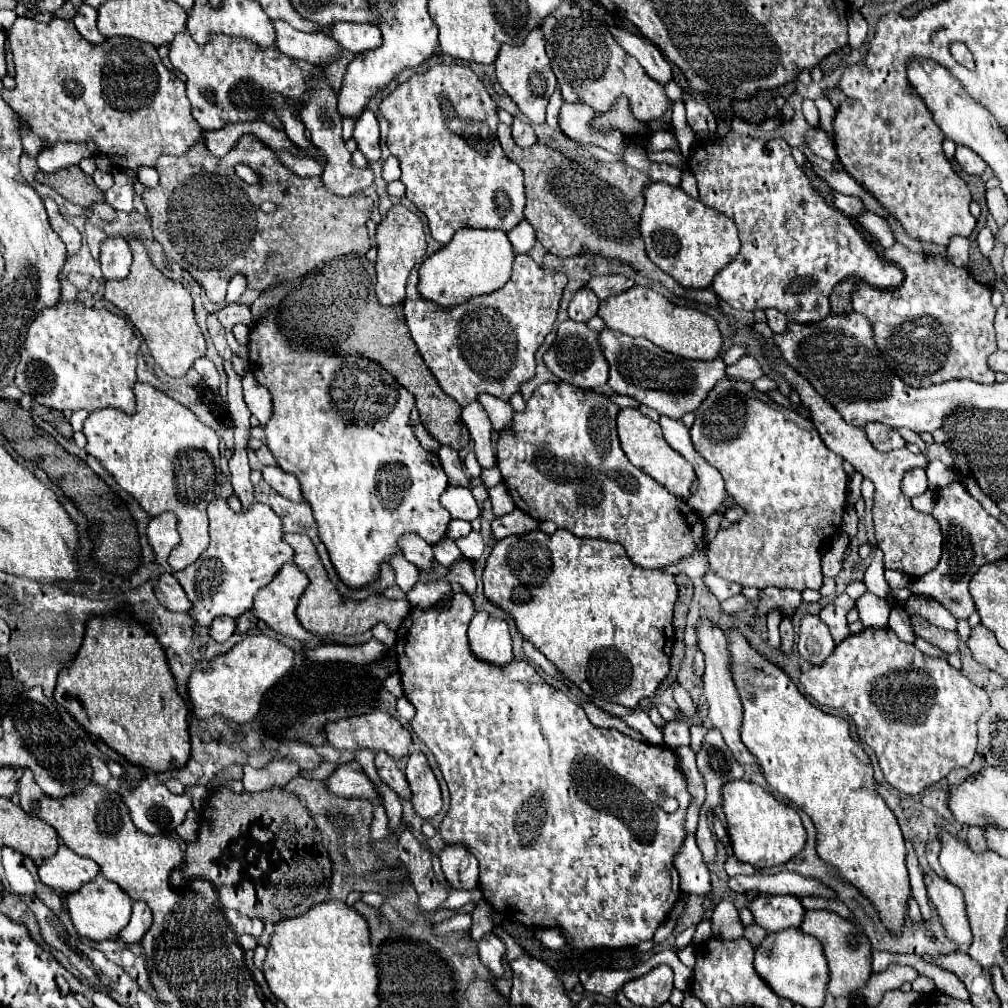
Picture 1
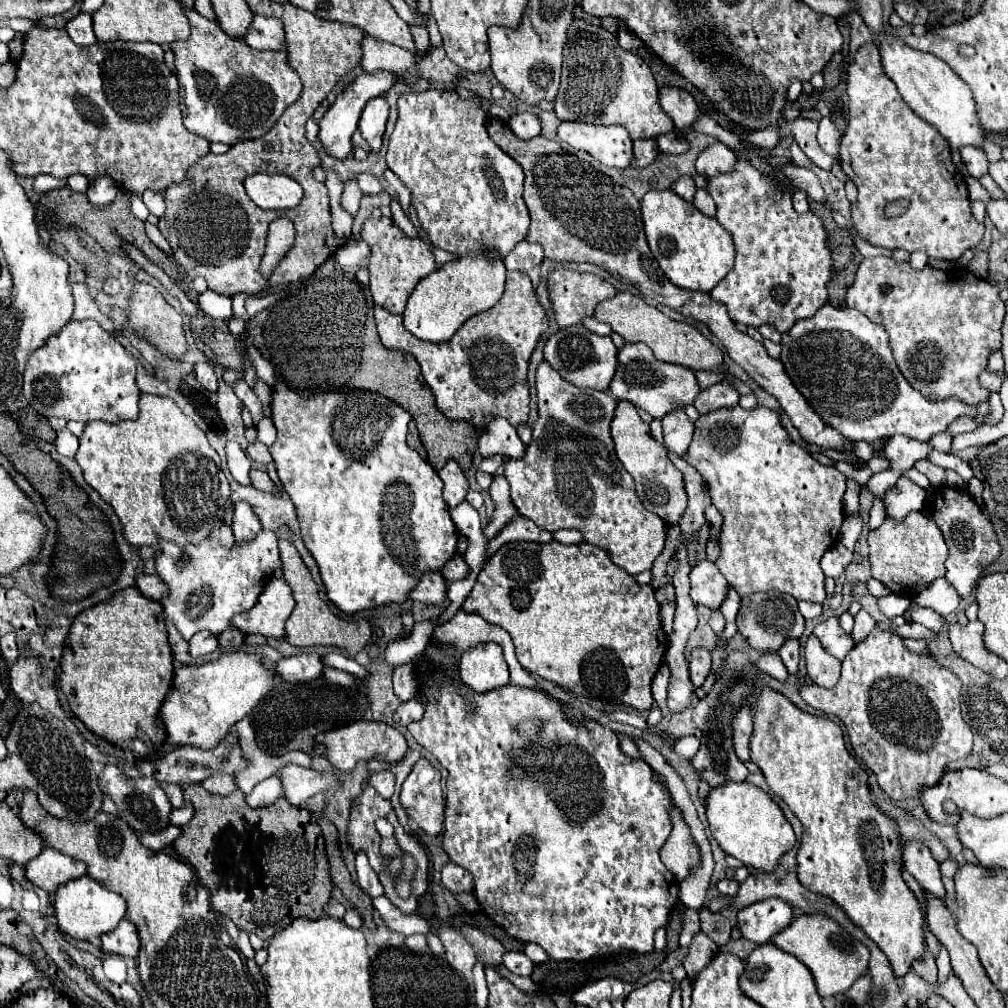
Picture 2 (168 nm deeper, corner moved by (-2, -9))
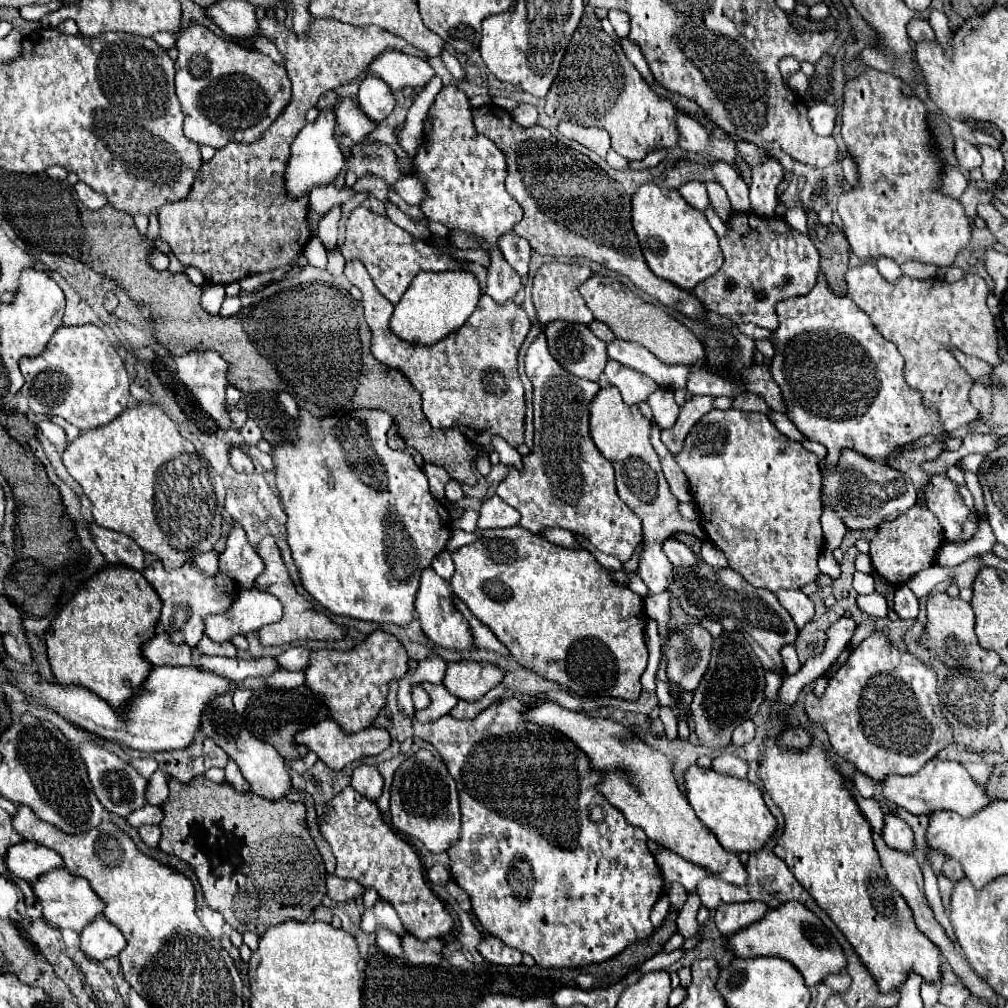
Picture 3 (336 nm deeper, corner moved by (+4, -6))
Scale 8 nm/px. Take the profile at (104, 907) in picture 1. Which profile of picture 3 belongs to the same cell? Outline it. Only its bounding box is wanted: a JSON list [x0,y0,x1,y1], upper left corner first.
[33,868,103,934]

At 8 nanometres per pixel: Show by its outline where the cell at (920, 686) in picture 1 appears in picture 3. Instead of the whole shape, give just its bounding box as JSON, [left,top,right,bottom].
[777,632,953,782]

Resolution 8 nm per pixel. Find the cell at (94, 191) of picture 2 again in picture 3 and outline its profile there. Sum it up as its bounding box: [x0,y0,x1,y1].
[73,180,107,210]

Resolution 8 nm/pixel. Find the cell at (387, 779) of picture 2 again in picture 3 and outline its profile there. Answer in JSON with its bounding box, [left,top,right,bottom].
[351,764,383,800]

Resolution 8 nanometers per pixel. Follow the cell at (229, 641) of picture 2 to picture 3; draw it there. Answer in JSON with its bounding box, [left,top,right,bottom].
[197,636,237,658]

